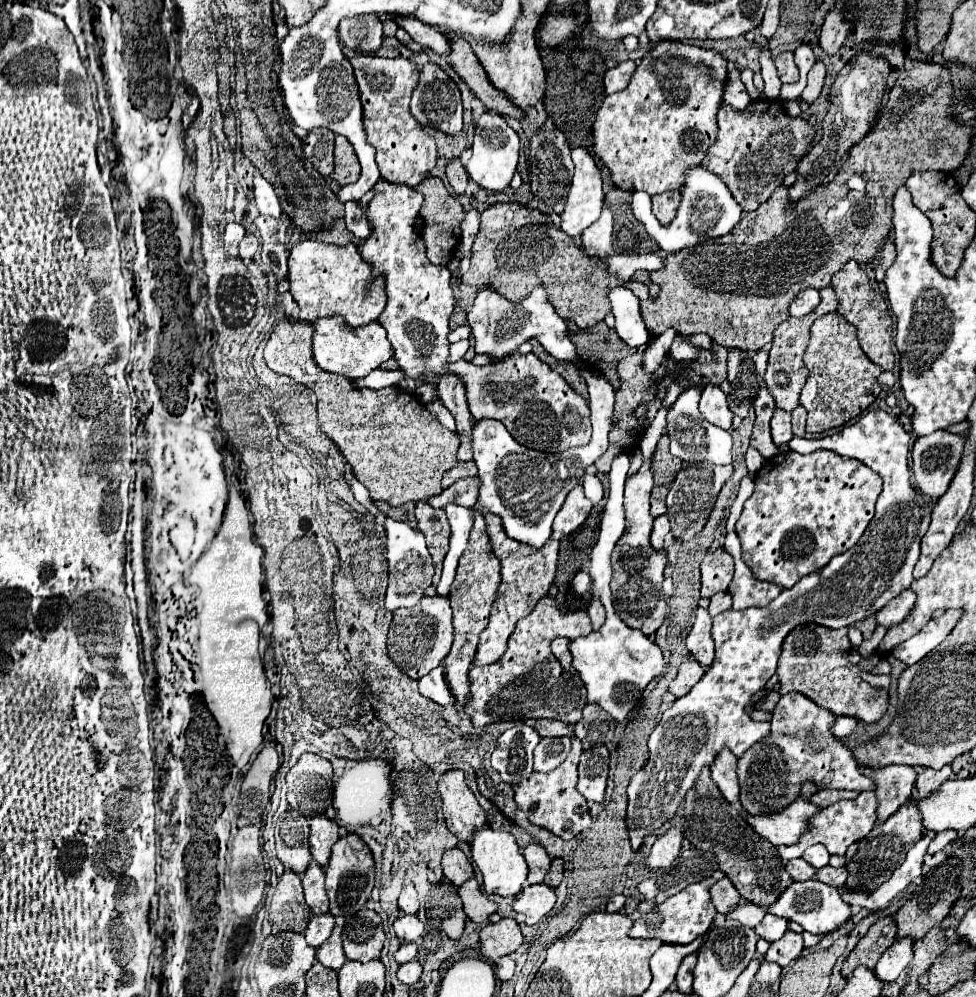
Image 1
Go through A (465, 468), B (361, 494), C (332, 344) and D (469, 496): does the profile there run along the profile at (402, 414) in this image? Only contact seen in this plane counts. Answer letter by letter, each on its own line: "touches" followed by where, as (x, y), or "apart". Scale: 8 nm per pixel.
A: touches (445, 473)
B: touches (360, 482)
C: touches (317, 363)
D: touches (438, 494)

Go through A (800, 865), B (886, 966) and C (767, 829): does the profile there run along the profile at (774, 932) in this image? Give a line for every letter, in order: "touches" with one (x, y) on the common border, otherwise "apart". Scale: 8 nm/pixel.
A: apart
B: apart
C: apart

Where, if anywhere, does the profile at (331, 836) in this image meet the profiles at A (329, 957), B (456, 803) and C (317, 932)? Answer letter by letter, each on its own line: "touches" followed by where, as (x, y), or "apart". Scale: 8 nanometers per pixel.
A: apart
B: apart
C: apart

